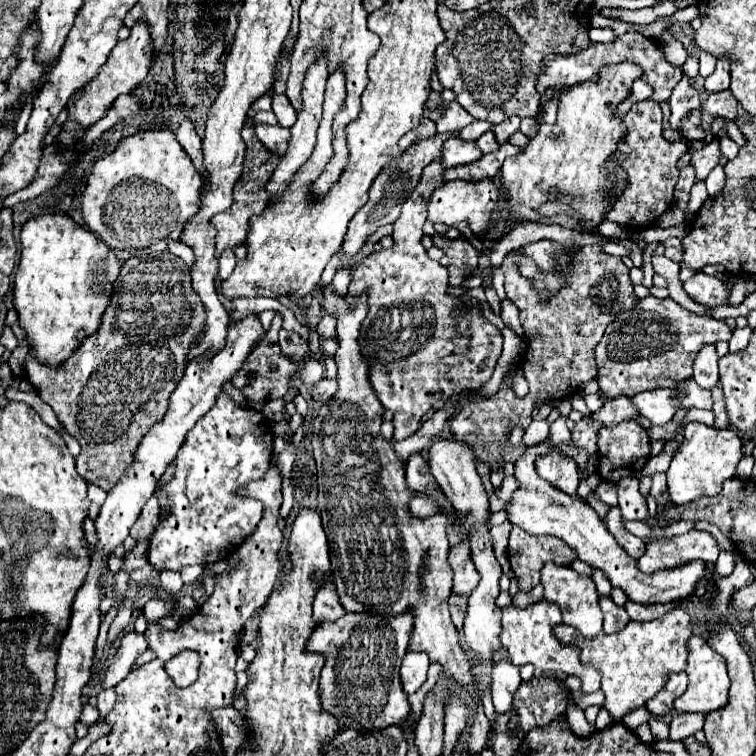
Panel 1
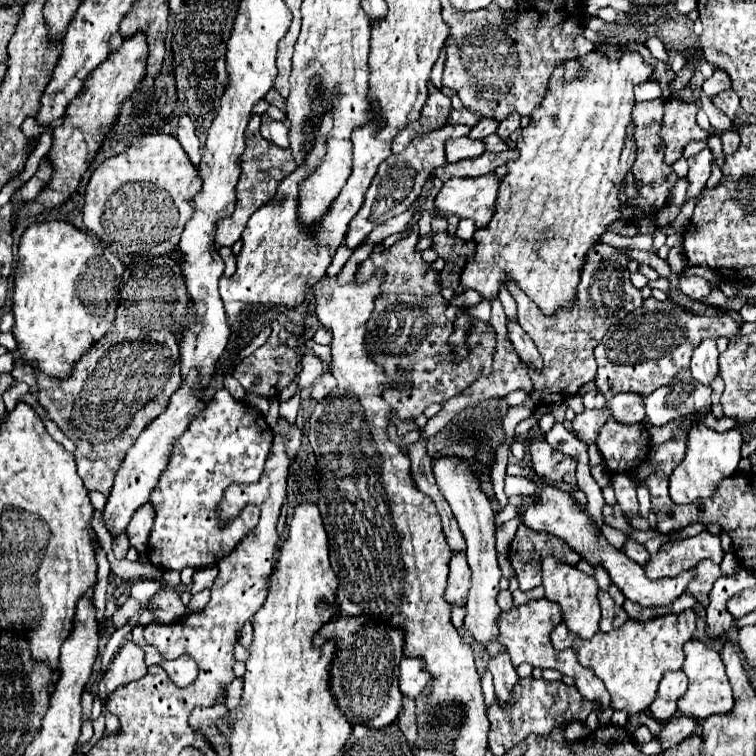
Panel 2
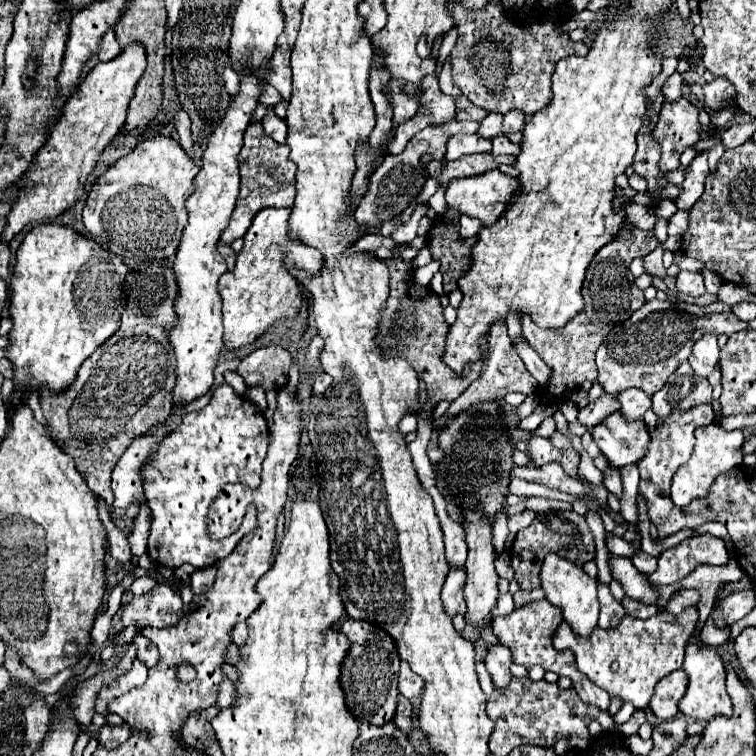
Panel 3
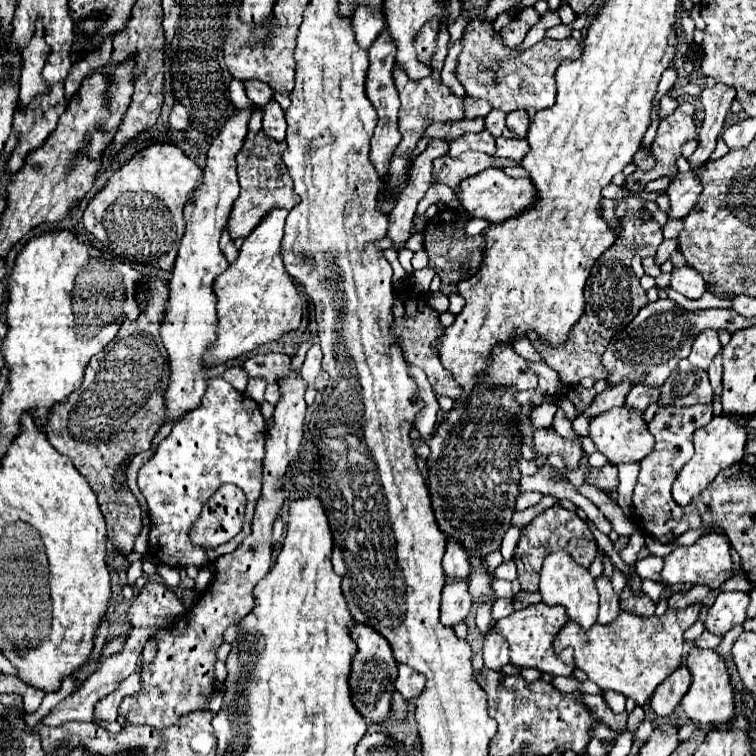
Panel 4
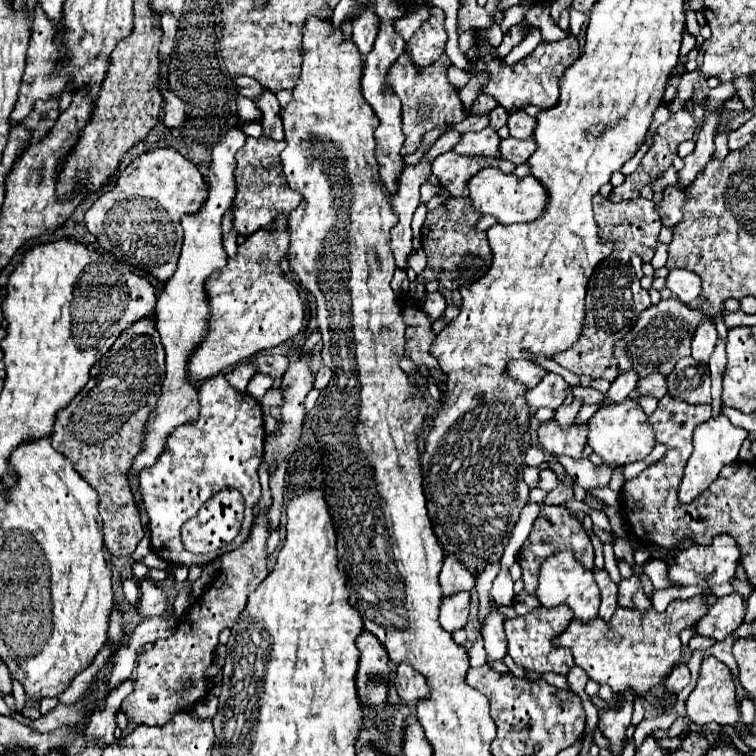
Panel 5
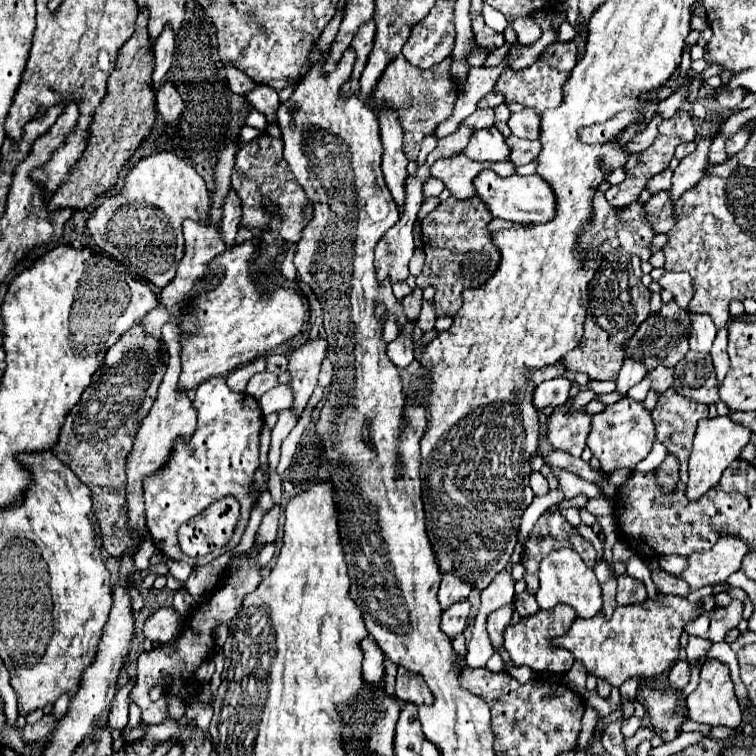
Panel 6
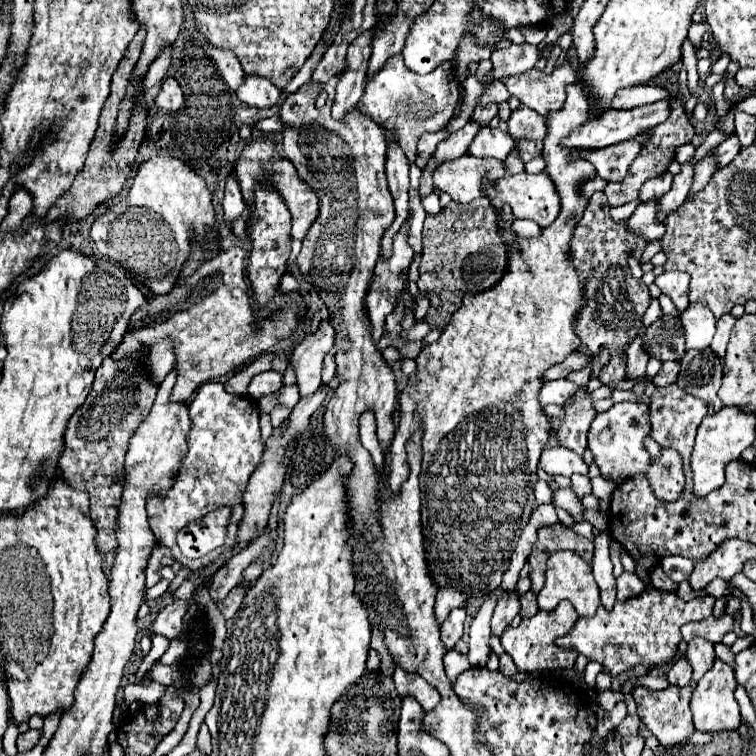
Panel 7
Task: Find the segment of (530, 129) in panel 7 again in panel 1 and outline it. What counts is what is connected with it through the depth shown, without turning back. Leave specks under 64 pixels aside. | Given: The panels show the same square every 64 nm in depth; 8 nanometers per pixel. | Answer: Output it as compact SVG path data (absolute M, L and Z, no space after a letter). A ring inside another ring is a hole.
M512 116L512 118L508 118L506 122L496 124L496 126L492 128L492 132L494 132L496 140L498 140L500 144L504 144L504 142L510 140L510 136L512 136L518 128L520 128L520 118L518 118L518 116Z

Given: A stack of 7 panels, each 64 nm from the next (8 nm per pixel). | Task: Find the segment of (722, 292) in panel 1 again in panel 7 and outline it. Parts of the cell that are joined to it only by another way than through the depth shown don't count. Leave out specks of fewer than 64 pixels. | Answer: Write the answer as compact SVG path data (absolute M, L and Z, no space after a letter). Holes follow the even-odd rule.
M664 272L662 276L656 278L654 284L672 298L678 312L684 312L690 304L688 302L688 282L690 282L690 274L686 272Z

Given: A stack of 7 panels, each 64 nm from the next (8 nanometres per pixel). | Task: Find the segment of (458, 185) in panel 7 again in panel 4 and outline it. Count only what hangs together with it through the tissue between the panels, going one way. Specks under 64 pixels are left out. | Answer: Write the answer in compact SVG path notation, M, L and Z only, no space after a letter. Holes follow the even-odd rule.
M466 152L458 158L450 158L450 156L442 156L436 158L432 164L432 176L434 180L450 186L452 190L468 176L474 176L486 168L494 168L494 166L508 166L508 160L504 158L496 158L496 156L488 156L482 152Z

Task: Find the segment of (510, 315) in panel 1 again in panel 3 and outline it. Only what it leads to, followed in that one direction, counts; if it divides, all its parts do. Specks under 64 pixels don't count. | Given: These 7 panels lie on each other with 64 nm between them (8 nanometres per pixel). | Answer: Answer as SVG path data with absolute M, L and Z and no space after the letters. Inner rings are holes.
M520 336L514 340L514 348L518 352L518 356L524 360L528 372L538 380L540 386L546 386L546 378L550 378L550 368L544 364L544 360L538 356L538 352L530 346L530 342Z

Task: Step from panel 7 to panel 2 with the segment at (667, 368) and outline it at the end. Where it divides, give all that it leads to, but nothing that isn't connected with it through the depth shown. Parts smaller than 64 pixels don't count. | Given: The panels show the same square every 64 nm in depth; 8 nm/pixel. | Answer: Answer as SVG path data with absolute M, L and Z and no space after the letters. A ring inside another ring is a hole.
M618 394L614 396L614 402L608 404L610 418L622 424L638 424L644 420L642 410L642 396L636 394Z

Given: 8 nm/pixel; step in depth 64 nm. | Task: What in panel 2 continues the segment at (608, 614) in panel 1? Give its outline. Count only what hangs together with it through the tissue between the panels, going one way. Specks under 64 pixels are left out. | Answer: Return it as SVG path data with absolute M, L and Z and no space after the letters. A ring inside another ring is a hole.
M600 592L598 594L600 598L600 608L602 608L602 620L600 620L600 630L602 632L610 632L610 630L616 630L620 628L626 620L628 620L628 614L622 606L614 604L614 600L610 598L608 592Z

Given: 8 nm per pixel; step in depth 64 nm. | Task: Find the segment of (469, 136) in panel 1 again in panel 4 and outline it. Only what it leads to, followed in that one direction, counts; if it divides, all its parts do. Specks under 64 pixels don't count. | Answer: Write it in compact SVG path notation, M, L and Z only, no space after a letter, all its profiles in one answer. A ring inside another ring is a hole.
M492 110L492 112L486 116L484 128L486 128L494 138L498 138L498 136L502 136L502 130L506 128L504 120L506 120L506 114L504 114L502 110Z

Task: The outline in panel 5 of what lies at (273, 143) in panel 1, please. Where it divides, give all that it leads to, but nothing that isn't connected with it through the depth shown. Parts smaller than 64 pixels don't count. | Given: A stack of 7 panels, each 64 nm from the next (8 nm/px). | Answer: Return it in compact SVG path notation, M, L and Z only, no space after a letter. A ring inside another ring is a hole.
M266 90L260 96L260 100L256 102L256 106L262 112L264 136L268 136L272 140L284 140L284 126L282 126L282 118L280 118L280 104L278 104L274 92Z

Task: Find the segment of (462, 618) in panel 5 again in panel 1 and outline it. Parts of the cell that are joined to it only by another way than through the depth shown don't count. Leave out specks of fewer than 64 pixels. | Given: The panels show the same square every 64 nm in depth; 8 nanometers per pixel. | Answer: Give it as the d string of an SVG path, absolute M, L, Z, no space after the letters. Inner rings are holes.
M462 540L460 544L450 548L448 562L454 570L454 592L456 594L470 594L474 586L480 582L480 574L470 558L470 542Z

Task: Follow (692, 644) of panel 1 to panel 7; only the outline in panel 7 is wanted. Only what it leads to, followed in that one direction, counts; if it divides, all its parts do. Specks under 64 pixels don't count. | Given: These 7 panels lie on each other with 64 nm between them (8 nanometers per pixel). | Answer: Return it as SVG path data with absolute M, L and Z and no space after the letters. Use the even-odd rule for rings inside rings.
M716 658L712 668L696 684L692 698L690 698L690 708L692 708L692 718L694 718L696 730L718 732L718 730L736 730L740 726L742 716L740 716L738 702L734 698L734 688L736 688L734 670L728 664L724 664L722 660Z

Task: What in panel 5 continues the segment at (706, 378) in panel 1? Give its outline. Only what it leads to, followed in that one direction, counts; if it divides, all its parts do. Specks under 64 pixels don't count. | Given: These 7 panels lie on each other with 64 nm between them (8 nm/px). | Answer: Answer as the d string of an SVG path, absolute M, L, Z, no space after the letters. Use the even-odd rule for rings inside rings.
M702 322L692 340L692 358L696 362L708 362L716 348L716 342L718 342L716 326L712 322Z

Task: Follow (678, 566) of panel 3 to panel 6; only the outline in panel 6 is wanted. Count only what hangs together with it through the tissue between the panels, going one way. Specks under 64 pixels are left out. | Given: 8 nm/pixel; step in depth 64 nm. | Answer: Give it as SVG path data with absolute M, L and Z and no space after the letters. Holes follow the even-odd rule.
M720 536L714 548L706 552L692 552L686 560L688 566L678 576L688 582L692 590L702 588L706 584L722 584L728 580L730 574L740 570L740 562L744 554L748 552L748 546L742 544L734 536Z

